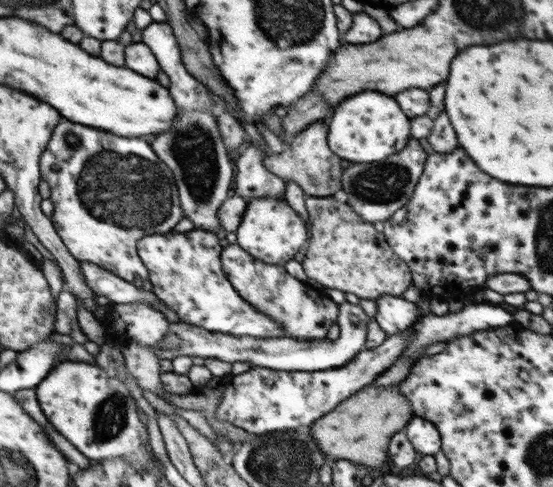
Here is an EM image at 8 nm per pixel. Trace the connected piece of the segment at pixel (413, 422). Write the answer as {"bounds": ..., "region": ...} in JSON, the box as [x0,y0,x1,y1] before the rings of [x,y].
{"bounds":[404,416,442,455],"region":[[[413,416],[404,430],[416,452],[435,455],[442,450],[441,435],[433,422]]]}

